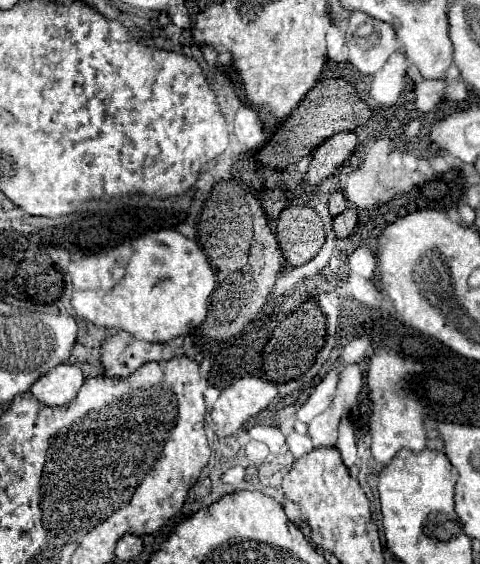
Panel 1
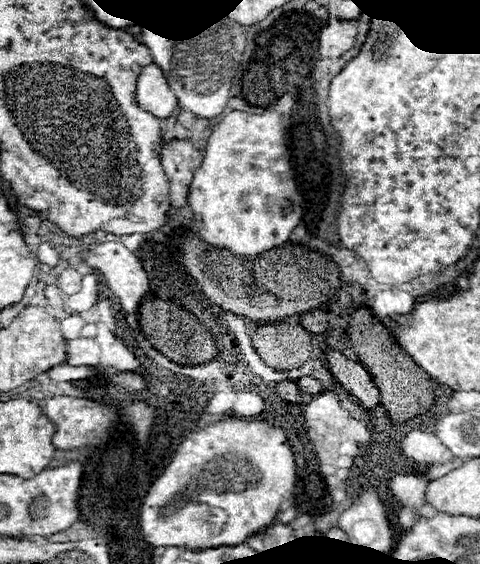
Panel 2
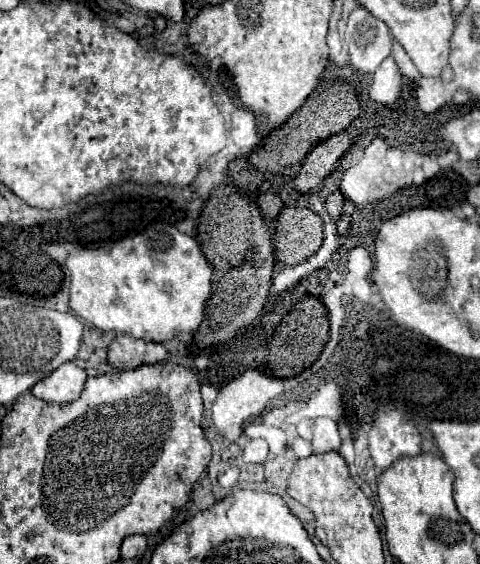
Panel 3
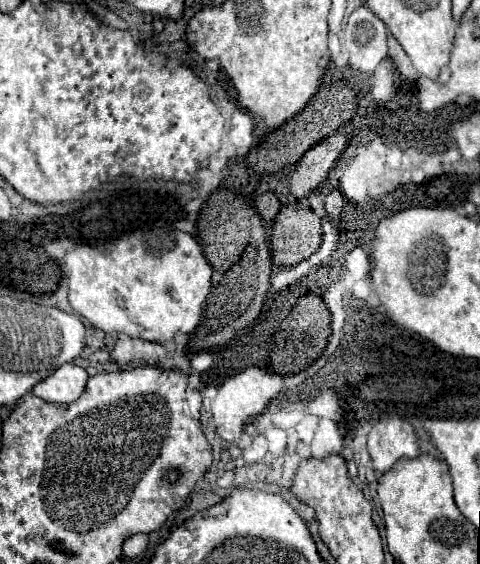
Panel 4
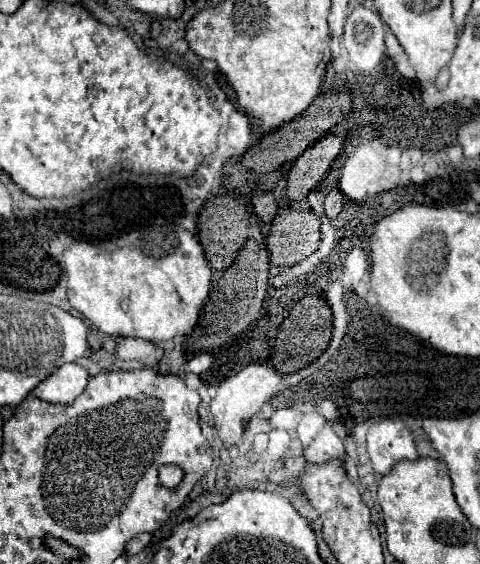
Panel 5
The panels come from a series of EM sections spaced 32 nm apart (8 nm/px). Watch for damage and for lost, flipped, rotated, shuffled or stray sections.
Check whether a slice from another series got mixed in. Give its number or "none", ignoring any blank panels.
none

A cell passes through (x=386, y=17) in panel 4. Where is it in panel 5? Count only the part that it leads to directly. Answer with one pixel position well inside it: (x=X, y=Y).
(x=417, y=6)

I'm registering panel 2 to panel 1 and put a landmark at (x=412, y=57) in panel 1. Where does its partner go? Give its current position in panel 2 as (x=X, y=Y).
(x=447, y=475)

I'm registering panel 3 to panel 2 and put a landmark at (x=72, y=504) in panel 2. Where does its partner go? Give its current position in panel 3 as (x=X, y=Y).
(x=477, y=428)

